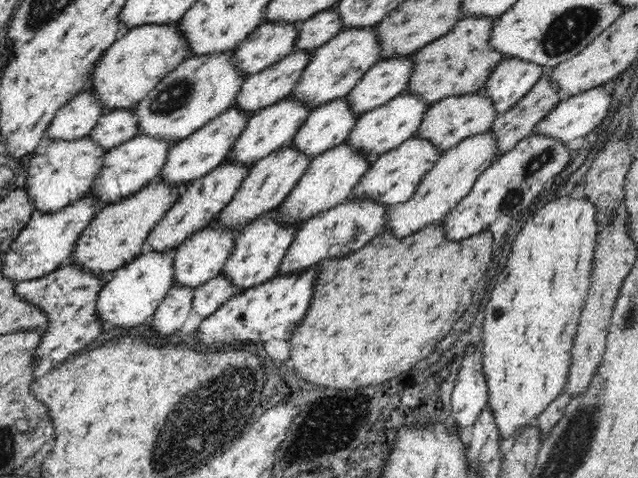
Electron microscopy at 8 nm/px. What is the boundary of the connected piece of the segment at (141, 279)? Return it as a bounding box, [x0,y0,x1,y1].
[97,250,175,328]

